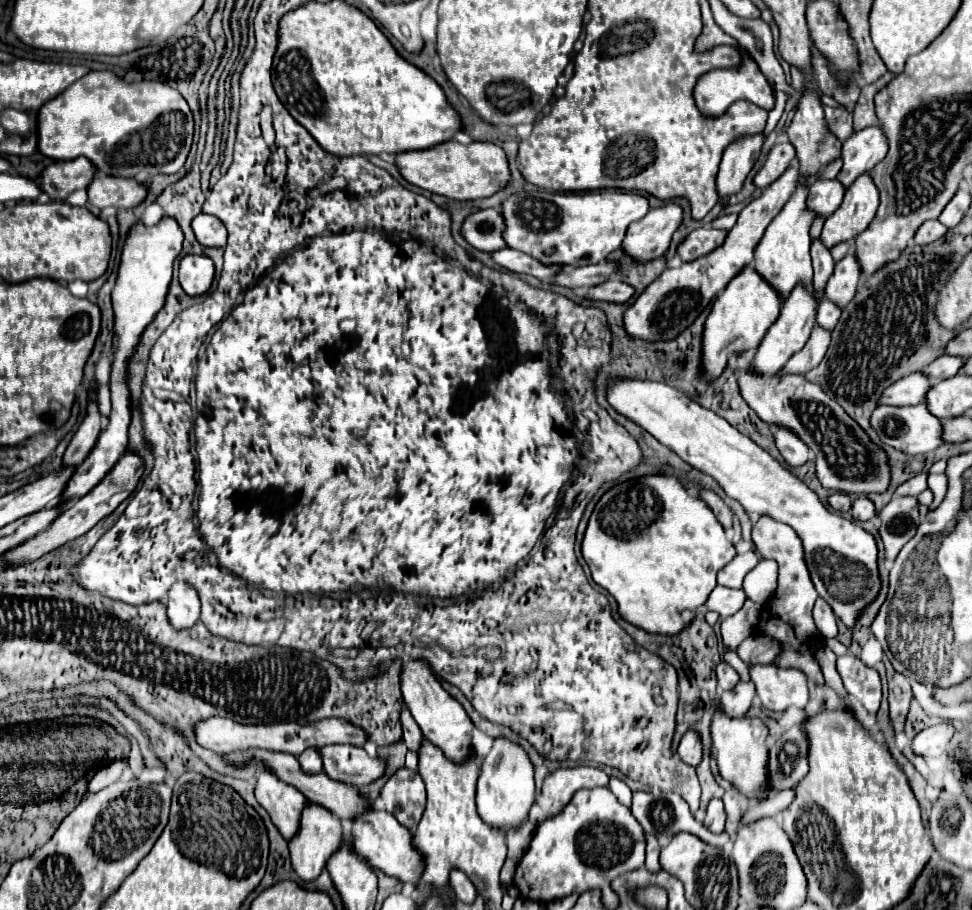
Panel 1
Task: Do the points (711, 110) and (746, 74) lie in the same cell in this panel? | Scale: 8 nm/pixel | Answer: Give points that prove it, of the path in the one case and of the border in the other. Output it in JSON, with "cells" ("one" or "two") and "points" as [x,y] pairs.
{"cells":"one","points":[[721,87]]}

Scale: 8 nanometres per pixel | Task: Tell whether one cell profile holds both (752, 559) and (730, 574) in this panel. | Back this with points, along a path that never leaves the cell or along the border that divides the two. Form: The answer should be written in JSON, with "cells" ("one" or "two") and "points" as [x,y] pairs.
{"cells":"one","points":[[740,566]]}

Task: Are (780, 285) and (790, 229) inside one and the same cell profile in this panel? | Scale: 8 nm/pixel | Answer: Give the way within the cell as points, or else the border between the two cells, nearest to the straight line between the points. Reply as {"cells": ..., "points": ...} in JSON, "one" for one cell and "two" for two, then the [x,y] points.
{"cells":"one","points":[[789,258]]}

